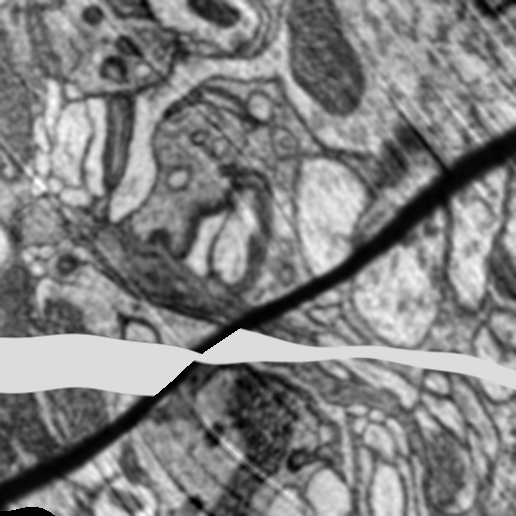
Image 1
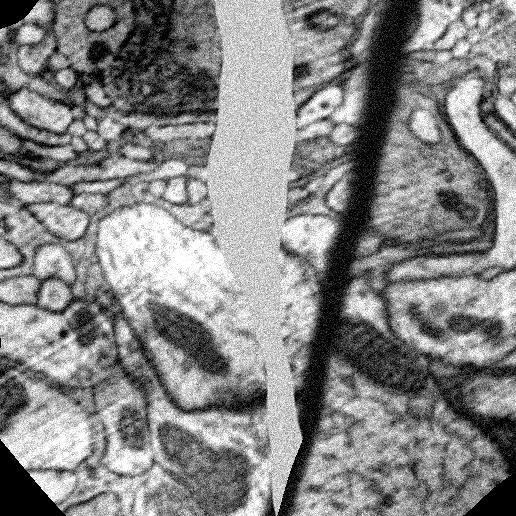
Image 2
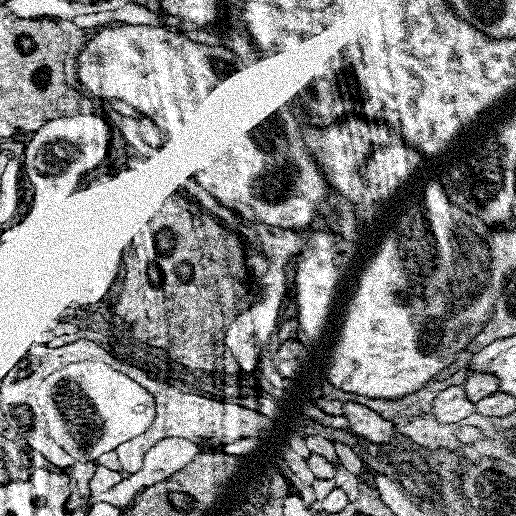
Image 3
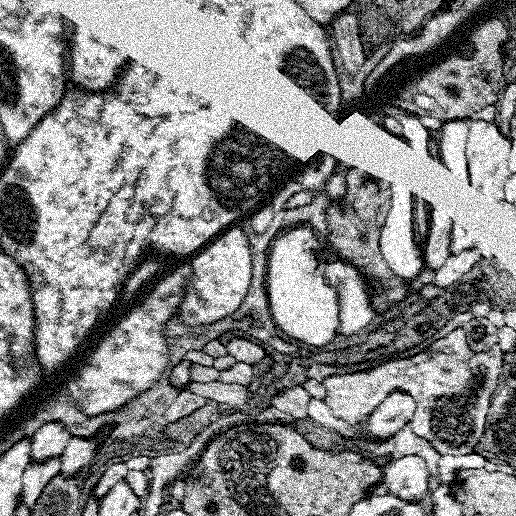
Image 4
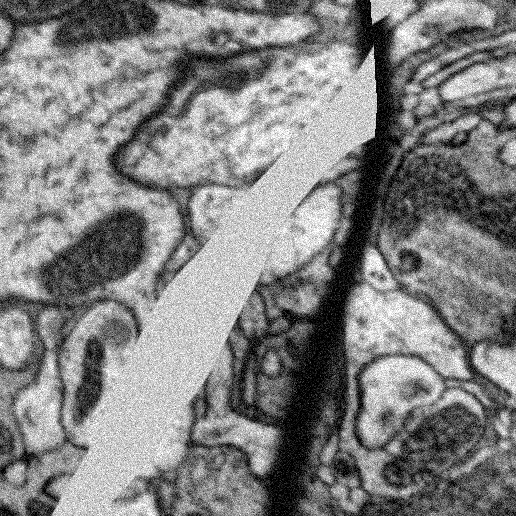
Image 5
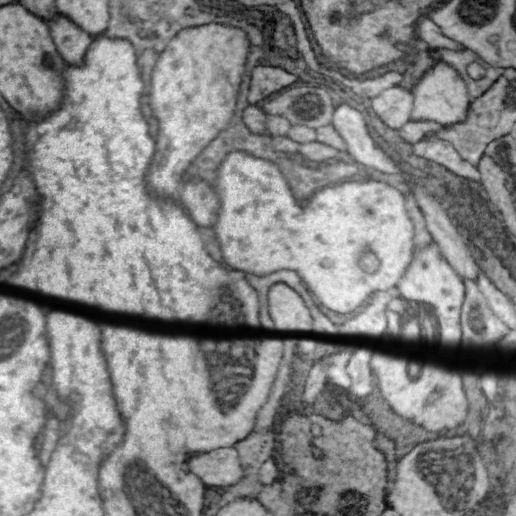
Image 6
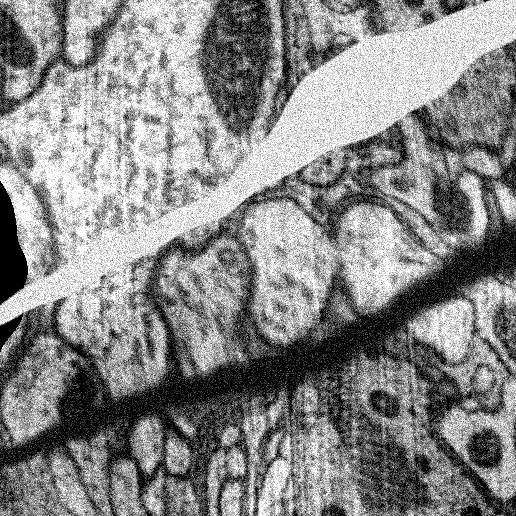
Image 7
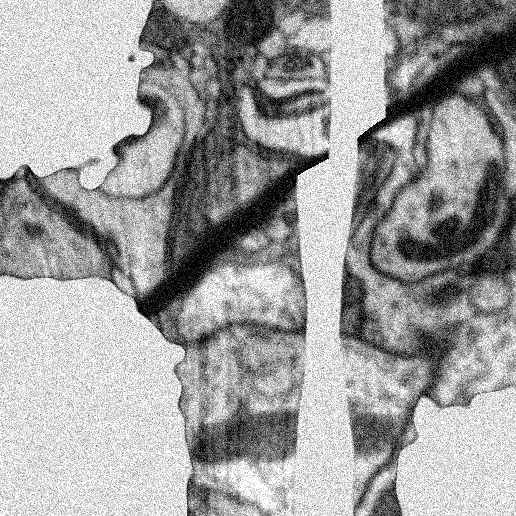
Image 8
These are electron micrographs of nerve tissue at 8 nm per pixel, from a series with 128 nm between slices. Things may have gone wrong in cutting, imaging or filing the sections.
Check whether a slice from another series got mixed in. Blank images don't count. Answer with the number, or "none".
none

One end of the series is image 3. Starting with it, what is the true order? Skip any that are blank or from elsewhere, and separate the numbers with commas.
3, 8, 2, 5, 1, 4, 7, 6

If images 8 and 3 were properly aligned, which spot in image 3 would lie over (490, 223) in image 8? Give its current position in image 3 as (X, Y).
(209, 56)

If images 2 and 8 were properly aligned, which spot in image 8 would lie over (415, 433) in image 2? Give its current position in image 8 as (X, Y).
(503, 320)

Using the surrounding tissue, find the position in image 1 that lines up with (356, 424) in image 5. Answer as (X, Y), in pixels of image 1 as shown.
(105, 281)

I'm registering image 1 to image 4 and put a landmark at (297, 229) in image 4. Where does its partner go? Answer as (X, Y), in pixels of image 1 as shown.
(250, 162)

